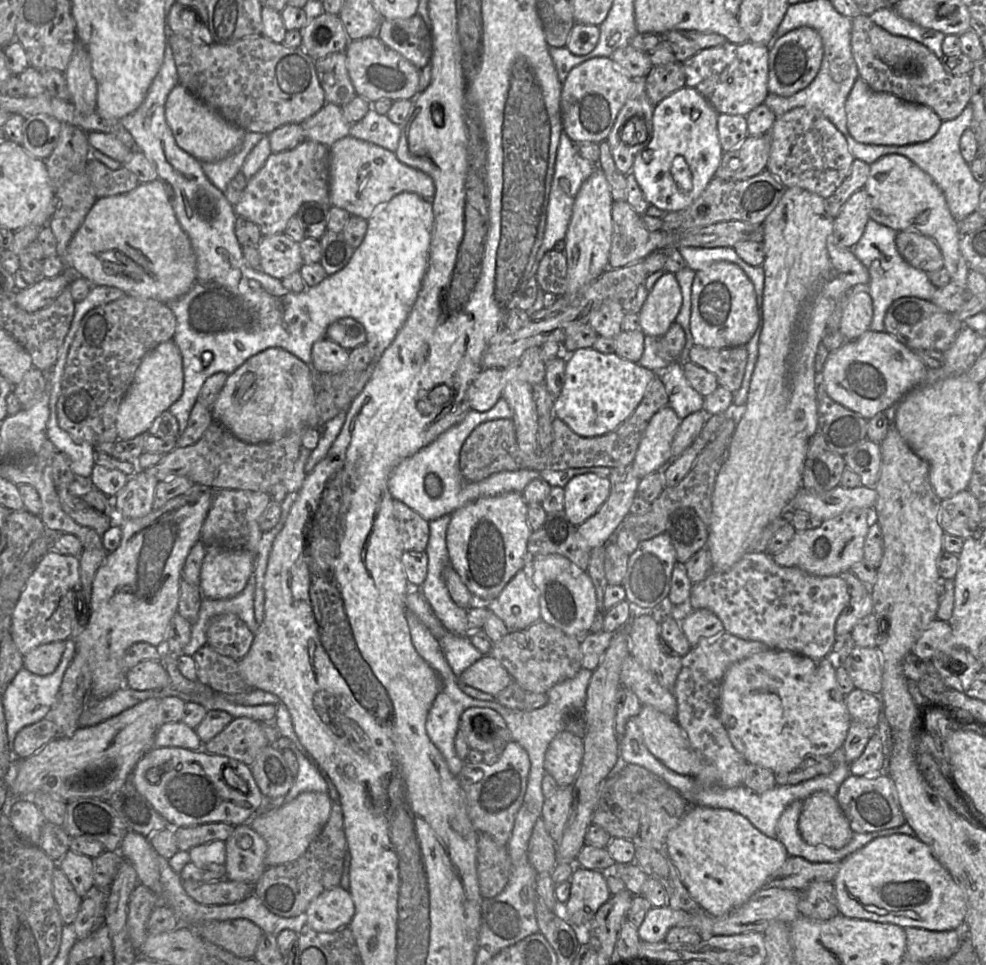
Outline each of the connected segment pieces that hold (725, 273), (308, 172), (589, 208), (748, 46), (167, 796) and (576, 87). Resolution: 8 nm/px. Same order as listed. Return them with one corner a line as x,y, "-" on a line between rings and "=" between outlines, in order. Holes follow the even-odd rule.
718,261
695,271
691,292
690,331
694,344
707,348
746,345
759,323
754,285
737,264
=
310,140
303,141
292,150
272,153
261,169
249,179
240,201
234,206
234,210
237,216
242,216
255,223
265,237
285,233
291,217
307,202
331,205
330,147
=
598,166
581,185
573,204
572,216
565,236
567,258
567,288
565,294
572,294
594,281
609,267
609,254
613,233
612,204
610,186
603,170
=
752,42
725,43
706,48
685,60
682,65
685,85
694,88
719,113
747,116
764,103
768,95
769,47
=
152,747
135,765
130,783
161,814
173,828
190,827
205,823
224,822
232,826
245,824
259,813
266,797
261,793
248,765
228,756
211,754
203,750
189,750
179,747
-
226,767
232,768
241,781
247,783
248,792
242,793
230,786
223,778
=
594,57
573,67
561,91
563,130
570,140
594,143
605,141
632,89
632,80
610,57

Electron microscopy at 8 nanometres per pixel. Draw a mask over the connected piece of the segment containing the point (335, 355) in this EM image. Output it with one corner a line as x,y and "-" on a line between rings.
328,338
318,340
312,347
312,367
320,373
336,373
345,369
349,350

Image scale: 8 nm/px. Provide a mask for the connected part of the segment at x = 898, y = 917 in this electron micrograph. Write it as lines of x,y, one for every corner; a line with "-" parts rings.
906,834
879,837
841,862
833,879
837,907
845,917
932,931
962,929
966,897
927,844

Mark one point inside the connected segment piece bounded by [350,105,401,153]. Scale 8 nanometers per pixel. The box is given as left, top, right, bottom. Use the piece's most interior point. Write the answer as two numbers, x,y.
376,128

